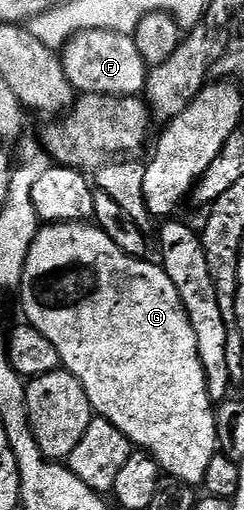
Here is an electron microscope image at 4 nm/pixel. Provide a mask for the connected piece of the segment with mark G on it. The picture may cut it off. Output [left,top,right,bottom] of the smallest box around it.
[17,221,219,488]

